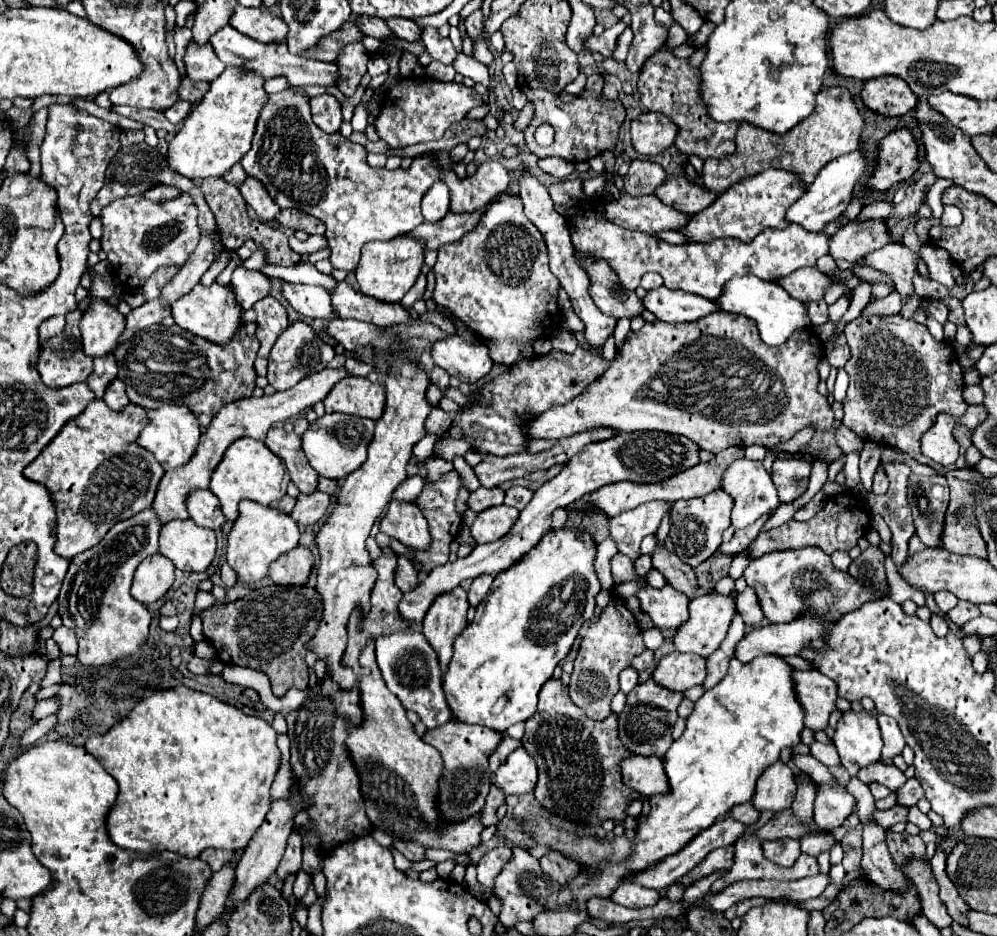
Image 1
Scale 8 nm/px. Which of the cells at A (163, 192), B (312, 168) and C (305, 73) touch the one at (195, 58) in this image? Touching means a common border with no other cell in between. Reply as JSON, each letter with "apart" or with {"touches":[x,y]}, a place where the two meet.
{"A":"apart","B":"apart","C":{"touches":[217,54]}}

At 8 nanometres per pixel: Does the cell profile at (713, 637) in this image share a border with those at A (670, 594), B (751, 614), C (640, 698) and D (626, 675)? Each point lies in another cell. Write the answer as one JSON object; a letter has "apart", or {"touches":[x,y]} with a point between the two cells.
{"A":{"touches":[688,616]},"B":{"touches":[735,605]},"C":"apart","D":"apart"}

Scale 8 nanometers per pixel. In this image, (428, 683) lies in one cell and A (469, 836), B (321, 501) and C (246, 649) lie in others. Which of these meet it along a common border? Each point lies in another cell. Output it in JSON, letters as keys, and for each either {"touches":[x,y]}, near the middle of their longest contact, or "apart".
{"A":{"touches":[384,681]},"B":"apart","C":"apart"}

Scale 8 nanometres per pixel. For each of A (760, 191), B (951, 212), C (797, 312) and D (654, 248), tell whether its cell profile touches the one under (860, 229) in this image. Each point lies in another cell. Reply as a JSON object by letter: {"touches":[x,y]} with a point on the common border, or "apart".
{"A":"apart","B":"apart","C":"apart","D":{"touches":[828,245]}}

